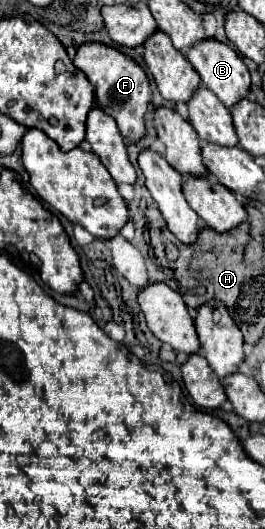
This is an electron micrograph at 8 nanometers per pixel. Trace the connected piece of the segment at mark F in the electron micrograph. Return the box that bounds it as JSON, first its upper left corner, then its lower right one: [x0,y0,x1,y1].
[75,43,151,145]

